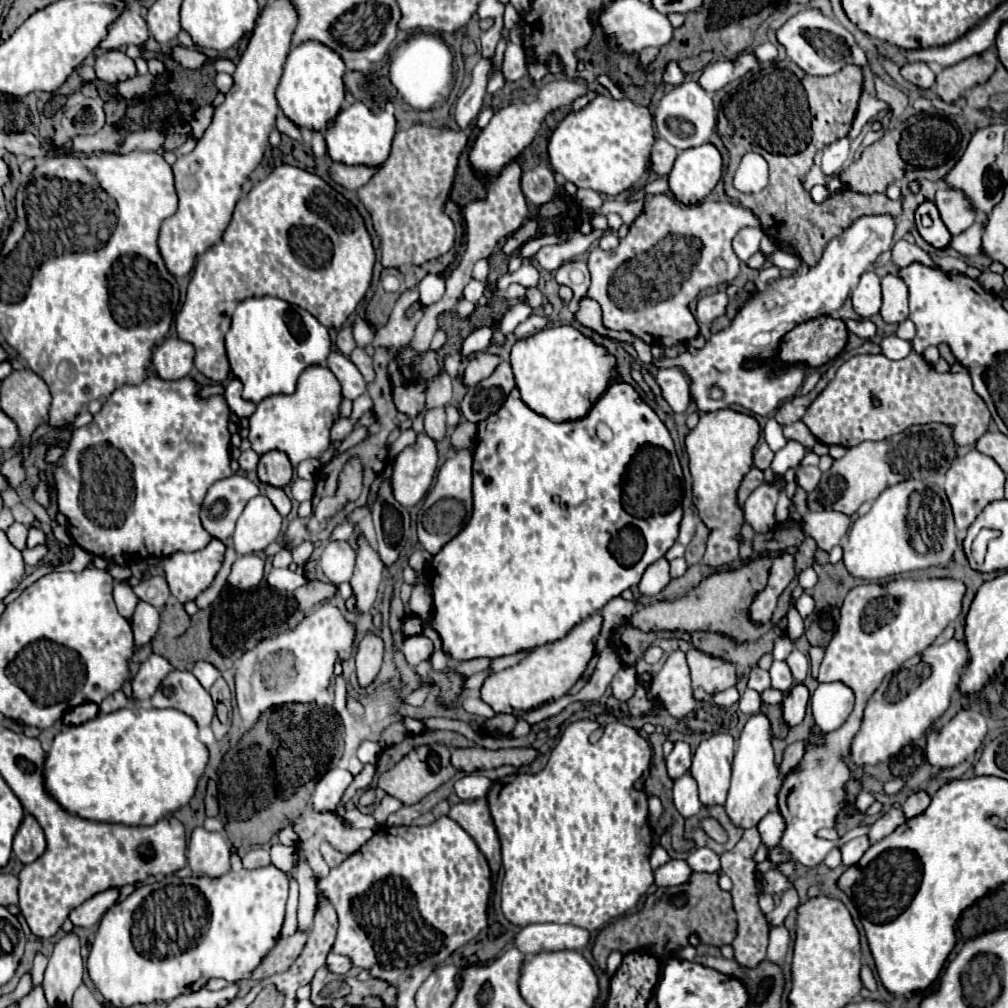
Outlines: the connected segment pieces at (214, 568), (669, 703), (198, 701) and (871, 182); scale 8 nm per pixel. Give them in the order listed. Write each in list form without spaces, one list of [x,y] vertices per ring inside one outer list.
[[[212,539],[204,549],[194,553],[172,553],[164,561],[166,579],[172,595],[180,603],[194,601],[210,583],[222,567],[224,559],[224,543]]]
[[[676,649],[668,655],[662,671],[654,675],[650,693],[676,719],[684,719],[696,707],[684,651]]]
[[[170,671],[152,697],[154,707],[172,707],[190,715],[198,727],[210,725],[214,717],[214,703],[210,693],[190,671]]]
[[[890,129],[882,139],[864,149],[860,159],[852,161],[840,181],[856,193],[884,193],[890,183],[902,177],[906,163],[898,155],[900,129]]]

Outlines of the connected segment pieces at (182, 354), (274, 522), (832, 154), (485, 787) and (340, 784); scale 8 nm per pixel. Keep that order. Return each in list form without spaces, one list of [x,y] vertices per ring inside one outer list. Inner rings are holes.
[[[166,339],[152,357],[158,377],[172,381],[190,373],[194,359],[194,347],[182,339]]]
[[[266,495],[250,499],[236,523],[234,549],[238,555],[258,553],[274,543],[282,529],[282,517]]]
[[[844,137],[844,139],[834,141],[832,145],[828,145],[824,149],[824,155],[822,155],[822,171],[828,173],[828,175],[840,173],[842,167],[844,167],[844,163],[848,161],[848,155],[850,155],[850,139]]]
[[[466,775],[454,783],[454,791],[462,801],[486,797],[490,787],[492,787],[492,781],[488,777],[482,777],[482,775]]]
[[[330,769],[322,781],[318,781],[316,791],[312,793],[314,809],[318,811],[334,811],[346,791],[346,787],[352,783],[352,773],[346,769]]]

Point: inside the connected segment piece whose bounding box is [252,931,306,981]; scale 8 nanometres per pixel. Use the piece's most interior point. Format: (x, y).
(284, 954)

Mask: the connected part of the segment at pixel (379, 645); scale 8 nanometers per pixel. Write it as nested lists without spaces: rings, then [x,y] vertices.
[[[366,633],[358,645],[356,645],[356,671],[358,671],[358,681],[360,685],[368,685],[380,671],[384,657],[384,641],[376,633]]]

